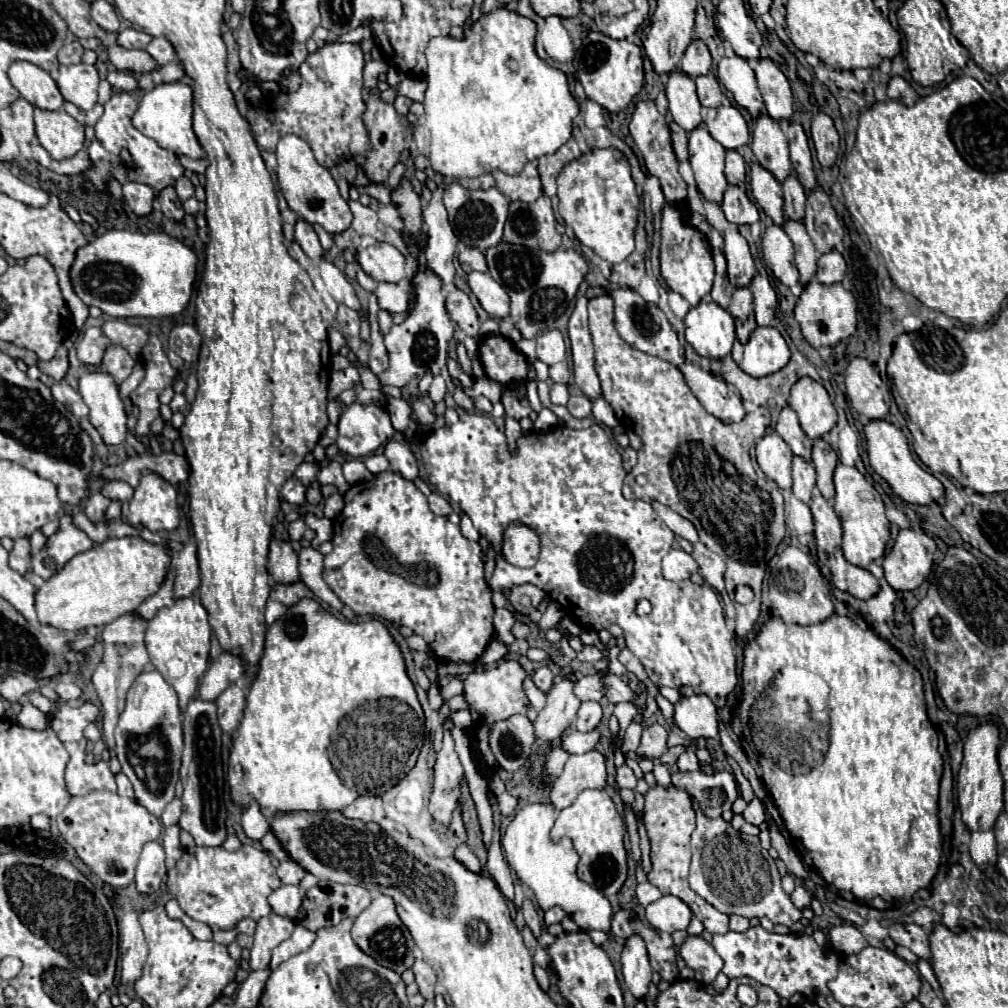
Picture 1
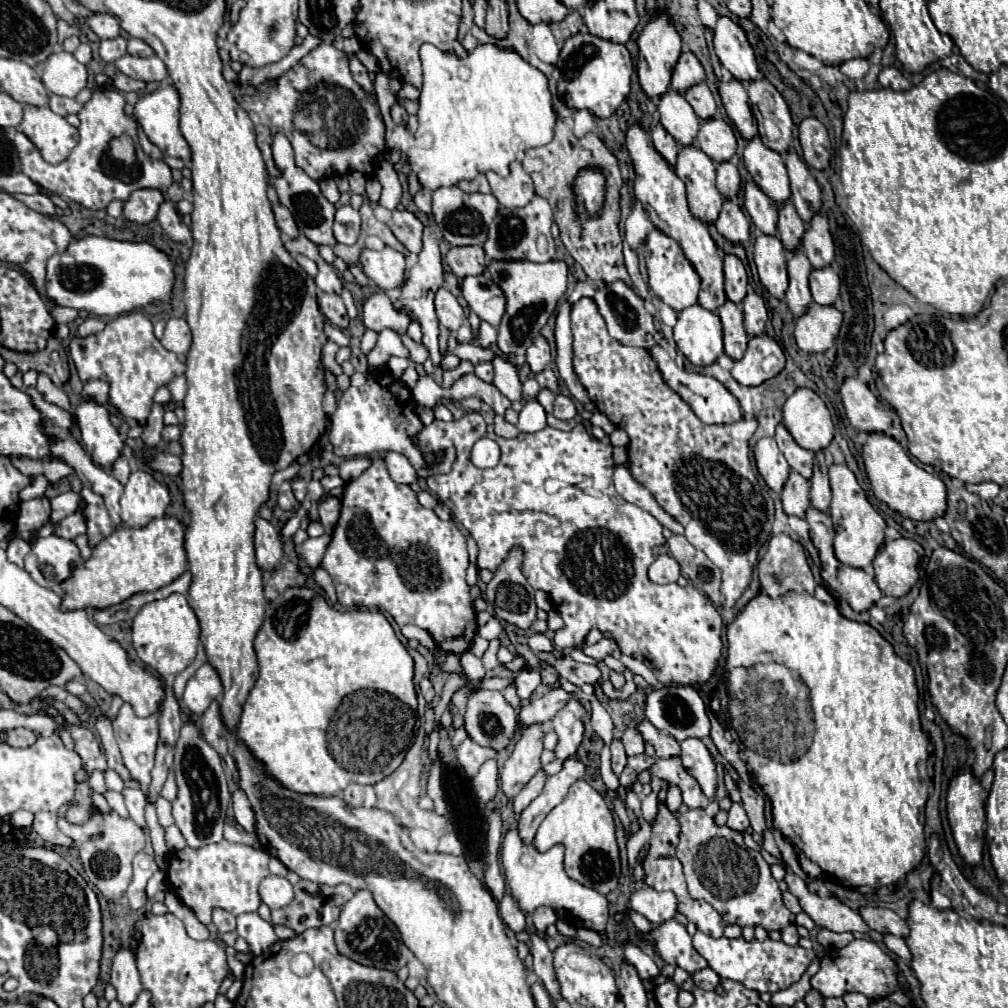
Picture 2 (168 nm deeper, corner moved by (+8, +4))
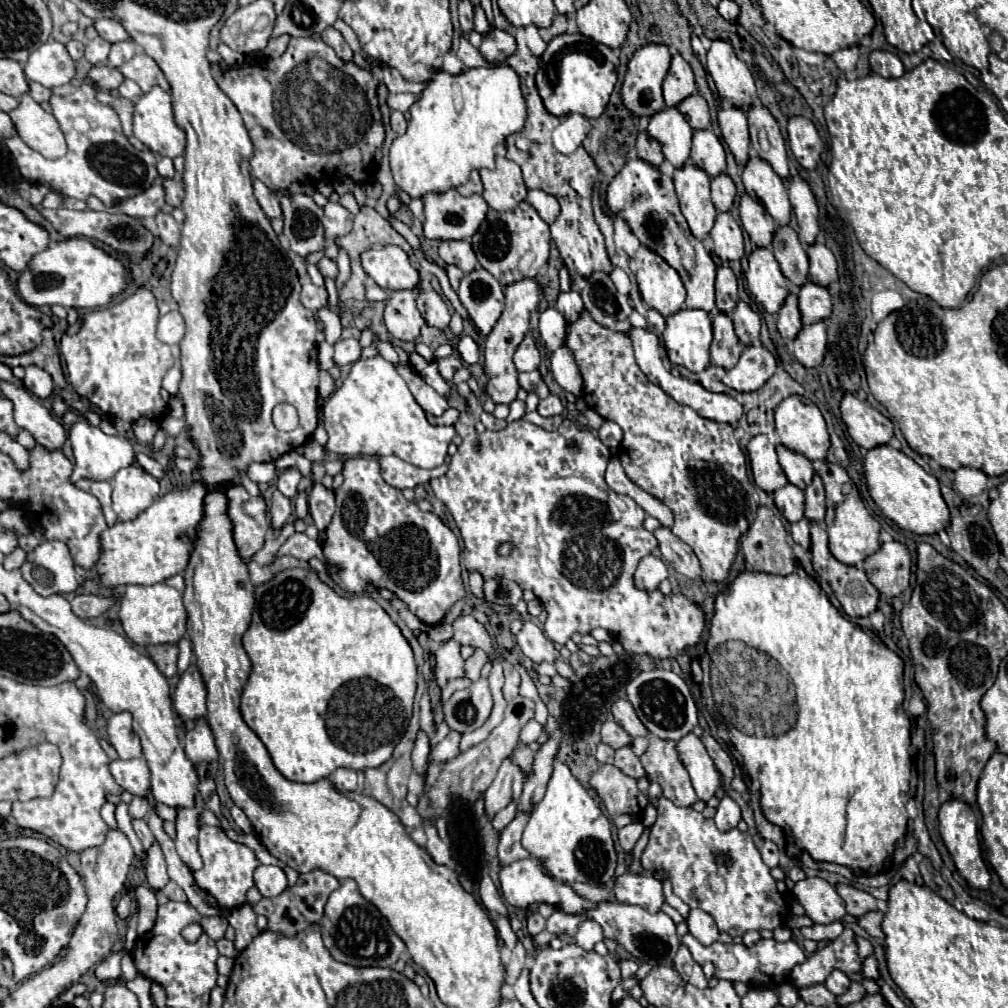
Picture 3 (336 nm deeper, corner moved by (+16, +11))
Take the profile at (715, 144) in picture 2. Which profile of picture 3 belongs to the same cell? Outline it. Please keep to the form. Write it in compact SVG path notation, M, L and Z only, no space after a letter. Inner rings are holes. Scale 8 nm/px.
M710 127L694 131L690 157L700 169L710 173L712 177L726 171L726 151Z

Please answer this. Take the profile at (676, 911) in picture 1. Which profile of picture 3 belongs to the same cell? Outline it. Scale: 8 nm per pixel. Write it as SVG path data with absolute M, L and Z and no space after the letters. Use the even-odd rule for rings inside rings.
M634 873L620 875L614 885L614 895L620 903L640 905L648 913L658 913L664 903L662 883L648 875L634 875Z

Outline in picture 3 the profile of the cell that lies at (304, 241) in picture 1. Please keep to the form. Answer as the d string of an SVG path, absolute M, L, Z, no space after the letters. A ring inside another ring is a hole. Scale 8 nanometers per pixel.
M254 179L254 195L260 203L260 207L264 209L264 213L270 217L270 219L282 219L282 209L280 209L280 203L278 203L278 197L274 191L270 191L262 181Z

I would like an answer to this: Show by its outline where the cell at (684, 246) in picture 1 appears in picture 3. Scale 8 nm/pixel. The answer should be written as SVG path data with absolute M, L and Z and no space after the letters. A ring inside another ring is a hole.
M640 245L634 255L632 271L636 273L640 295L648 307L660 311L664 317L682 309L686 299L684 283L676 269L672 269L658 253Z

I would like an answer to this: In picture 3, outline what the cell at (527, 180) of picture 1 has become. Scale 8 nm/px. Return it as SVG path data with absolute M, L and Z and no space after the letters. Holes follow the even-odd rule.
M496 159L496 169L480 169L480 177L484 183L484 199L496 211L510 211L520 201L526 199L528 189L524 185L520 167L506 159Z

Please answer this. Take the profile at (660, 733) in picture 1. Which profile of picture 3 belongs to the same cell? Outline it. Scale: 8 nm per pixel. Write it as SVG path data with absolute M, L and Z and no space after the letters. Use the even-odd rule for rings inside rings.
M608 719L602 725L602 741L608 743L610 747L614 747L614 749L620 749L624 745L630 745L632 737L628 737L628 733L624 733L624 729L620 729L620 725L616 721Z

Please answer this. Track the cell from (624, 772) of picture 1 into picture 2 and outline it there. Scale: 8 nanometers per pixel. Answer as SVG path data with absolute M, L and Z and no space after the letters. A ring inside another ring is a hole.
M612 740L610 750L612 750L612 770L614 770L616 776L620 776L622 770L624 770L624 766L626 766L626 752L624 752L624 746L620 744L620 740Z

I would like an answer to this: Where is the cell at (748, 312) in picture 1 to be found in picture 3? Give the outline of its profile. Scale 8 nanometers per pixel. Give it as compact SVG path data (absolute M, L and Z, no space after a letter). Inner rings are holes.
M716 311L712 327L714 327L714 341L710 347L710 359L714 365L730 369L736 365L740 353L744 351L744 345L740 345L732 319L726 313Z

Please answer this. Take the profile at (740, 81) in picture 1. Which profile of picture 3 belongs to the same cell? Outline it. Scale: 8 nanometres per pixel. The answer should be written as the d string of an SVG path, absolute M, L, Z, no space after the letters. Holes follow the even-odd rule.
M722 103L718 109L718 125L736 161L746 163L750 157L750 135L744 109L732 109L732 105Z

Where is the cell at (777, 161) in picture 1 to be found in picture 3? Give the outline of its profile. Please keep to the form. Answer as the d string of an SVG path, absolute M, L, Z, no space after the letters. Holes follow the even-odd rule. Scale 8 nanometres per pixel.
M750 157L748 165L744 165L742 169L742 181L746 193L756 197L768 209L776 225L788 225L790 201L784 179L764 159Z

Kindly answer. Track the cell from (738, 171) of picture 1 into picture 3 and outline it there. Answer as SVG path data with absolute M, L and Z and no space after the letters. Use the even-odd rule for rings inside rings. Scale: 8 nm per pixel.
M720 173L712 179L712 203L718 211L730 211L734 205L734 197L736 197L736 187L734 181L726 175Z

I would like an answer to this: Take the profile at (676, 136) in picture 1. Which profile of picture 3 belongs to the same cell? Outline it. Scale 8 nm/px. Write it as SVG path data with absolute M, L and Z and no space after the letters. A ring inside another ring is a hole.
M640 131L638 133L638 139L636 139L636 155L652 165L660 165L664 161L664 153L660 149L660 143L652 137L648 137L648 131Z

